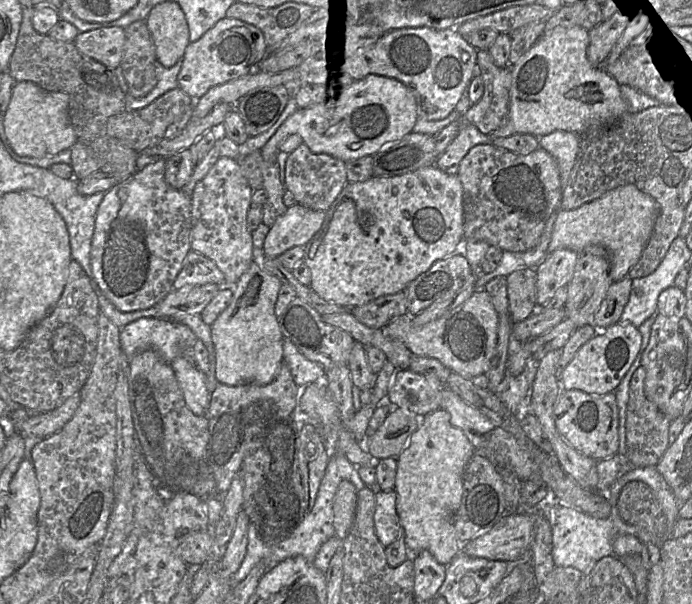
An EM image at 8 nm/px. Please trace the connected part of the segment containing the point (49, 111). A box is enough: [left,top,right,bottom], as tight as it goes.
[3,81,76,158]

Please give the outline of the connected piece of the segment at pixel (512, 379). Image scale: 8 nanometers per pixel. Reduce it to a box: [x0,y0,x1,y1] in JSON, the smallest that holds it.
[496,360,539,421]

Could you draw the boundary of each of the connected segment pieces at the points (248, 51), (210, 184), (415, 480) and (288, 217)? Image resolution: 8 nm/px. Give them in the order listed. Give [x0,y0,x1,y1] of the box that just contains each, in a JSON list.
[[177,17,268,100],[190,157,256,286],[396,409,475,566],[262,203,326,258]]

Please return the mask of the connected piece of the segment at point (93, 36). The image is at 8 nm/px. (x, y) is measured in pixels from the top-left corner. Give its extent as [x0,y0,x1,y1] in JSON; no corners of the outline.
[73,27,125,69]

